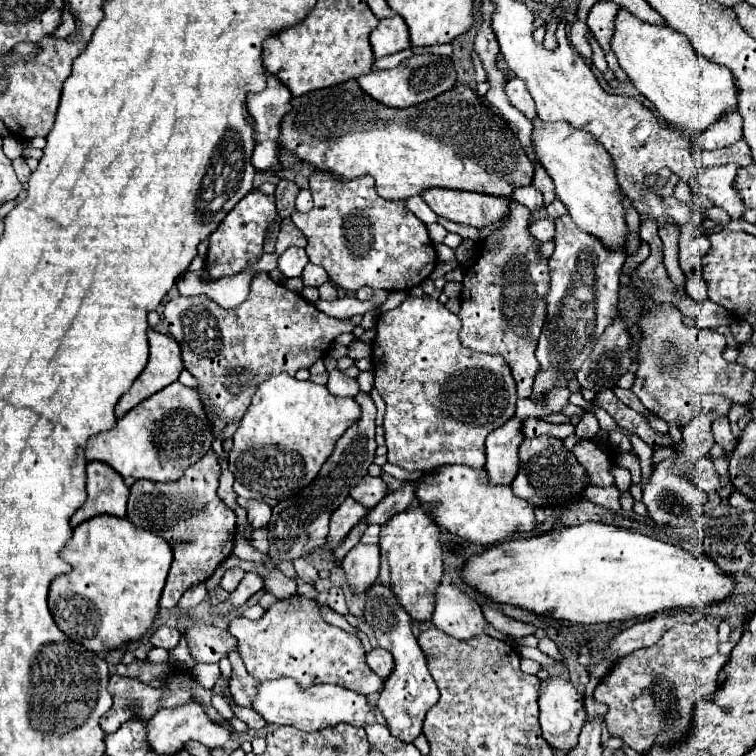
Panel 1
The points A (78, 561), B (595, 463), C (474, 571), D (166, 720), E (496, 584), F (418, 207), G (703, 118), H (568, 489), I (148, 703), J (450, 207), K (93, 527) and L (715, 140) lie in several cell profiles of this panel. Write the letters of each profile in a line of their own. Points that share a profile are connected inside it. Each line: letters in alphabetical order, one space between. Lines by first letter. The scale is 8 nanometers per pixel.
A K
B
C E
D
F
G
H
I
J
L

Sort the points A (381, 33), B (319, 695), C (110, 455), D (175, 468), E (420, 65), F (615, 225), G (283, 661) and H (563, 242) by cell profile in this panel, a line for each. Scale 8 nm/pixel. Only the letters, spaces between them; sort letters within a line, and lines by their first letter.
A
B
C D
E
F
G
H

